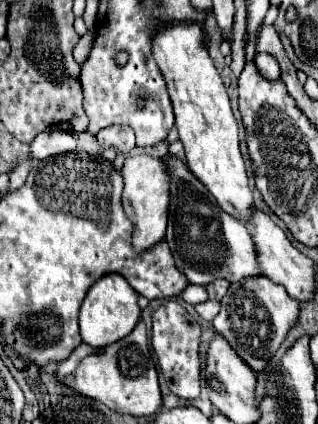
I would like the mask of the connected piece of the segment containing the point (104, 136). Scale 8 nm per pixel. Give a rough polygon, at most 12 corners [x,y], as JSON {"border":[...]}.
{"border":[[128,125],[106,127],[98,137],[102,147],[122,153],[136,147]]}

